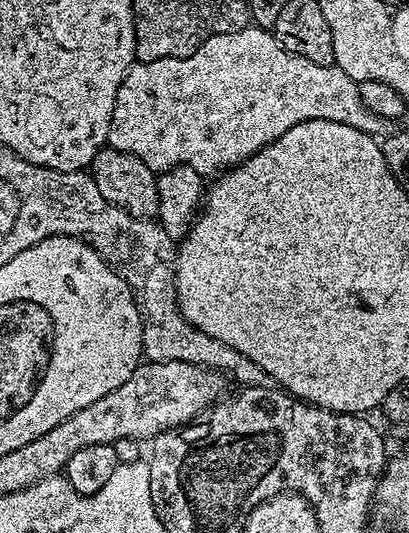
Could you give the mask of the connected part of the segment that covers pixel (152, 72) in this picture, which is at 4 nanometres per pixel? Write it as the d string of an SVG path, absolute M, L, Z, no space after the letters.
M250 26L231 34L215 34L189 56L134 62L129 67L115 98L107 144L133 154L158 174L186 164L202 178L213 178L242 164L275 142L275 138L287 134L291 126L299 126L299 122L343 122L343 126L355 126L355 130L363 130L368 136L380 137L386 131L386 121L363 106L357 86L358 81L347 78L336 64L318 66L316 62L307 62L307 58L299 58L299 54L283 50L272 31L264 28Z

